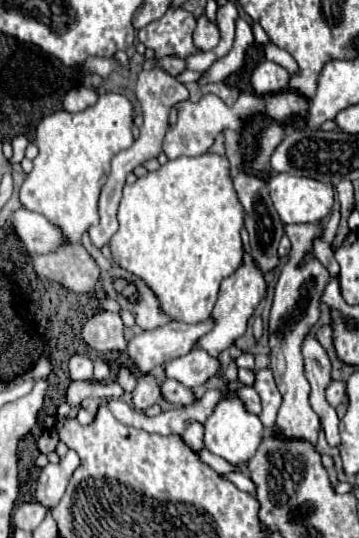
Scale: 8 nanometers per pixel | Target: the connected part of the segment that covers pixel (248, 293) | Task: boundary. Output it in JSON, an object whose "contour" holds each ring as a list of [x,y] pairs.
{"contour":[[[245,256],[243,266],[237,268],[229,278],[225,278],[221,282],[221,290],[219,290],[219,298],[217,304],[211,310],[211,320],[213,320],[213,328],[199,338],[197,346],[207,350],[207,354],[211,354],[213,358],[217,358],[225,348],[229,348],[237,338],[241,338],[245,334],[247,328],[247,320],[253,314],[255,306],[259,304],[259,300],[265,294],[265,280],[263,280],[263,272],[257,268],[257,264]]]}

